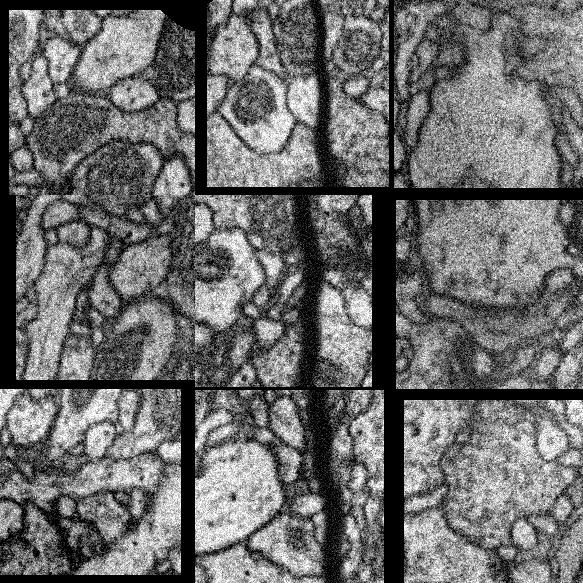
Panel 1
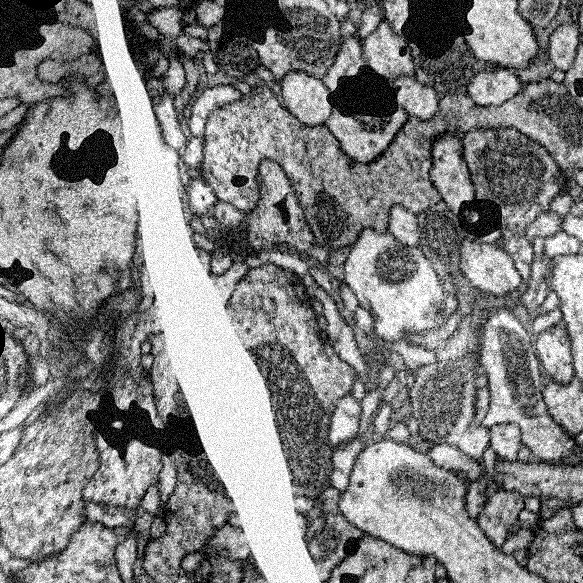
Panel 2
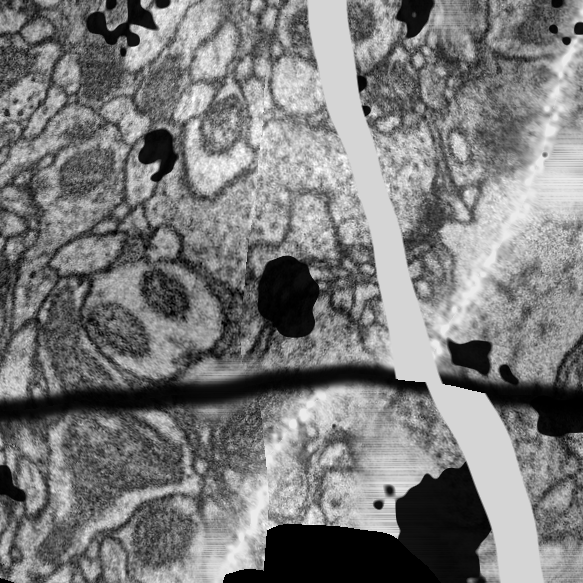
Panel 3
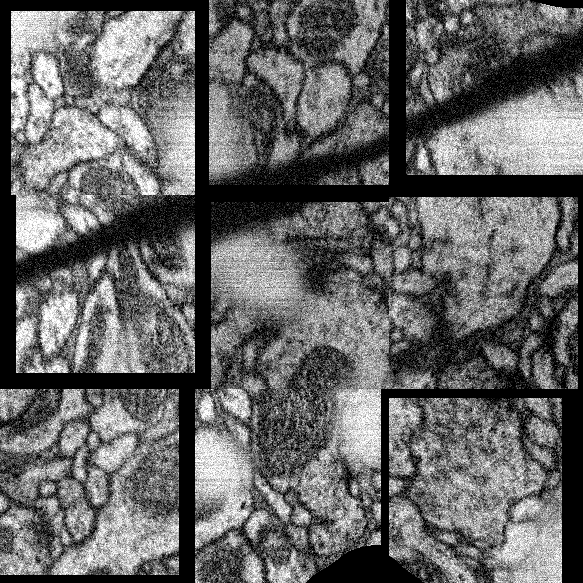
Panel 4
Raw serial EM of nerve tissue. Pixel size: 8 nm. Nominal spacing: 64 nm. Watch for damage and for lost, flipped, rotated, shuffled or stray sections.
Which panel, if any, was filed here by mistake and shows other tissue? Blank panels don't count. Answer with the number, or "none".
none

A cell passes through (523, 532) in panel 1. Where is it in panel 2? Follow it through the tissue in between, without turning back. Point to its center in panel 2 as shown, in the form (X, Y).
(0, 554)

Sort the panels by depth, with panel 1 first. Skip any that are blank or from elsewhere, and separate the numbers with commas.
1, 2, 4, 3

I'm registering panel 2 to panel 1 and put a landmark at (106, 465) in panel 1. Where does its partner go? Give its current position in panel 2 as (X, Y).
(496, 462)

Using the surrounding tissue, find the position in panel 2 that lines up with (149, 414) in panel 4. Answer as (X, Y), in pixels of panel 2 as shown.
(433, 432)

